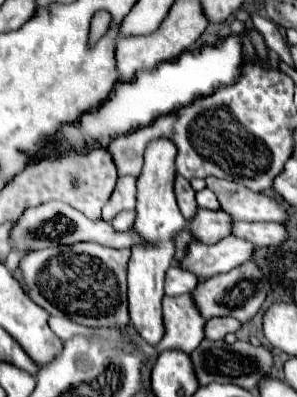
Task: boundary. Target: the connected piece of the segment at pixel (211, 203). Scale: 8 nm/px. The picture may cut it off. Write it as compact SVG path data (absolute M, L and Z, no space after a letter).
M209 189L197 191L197 205L203 209L219 209L219 201L217 201L215 193Z

